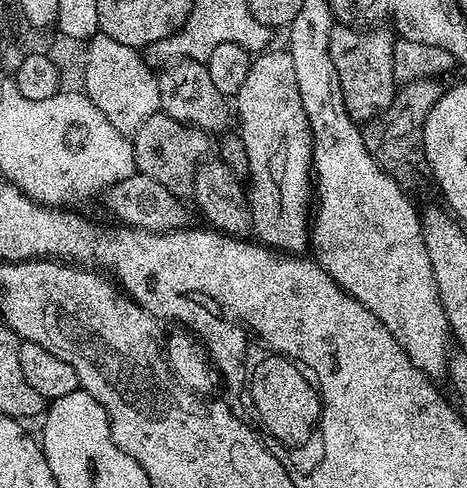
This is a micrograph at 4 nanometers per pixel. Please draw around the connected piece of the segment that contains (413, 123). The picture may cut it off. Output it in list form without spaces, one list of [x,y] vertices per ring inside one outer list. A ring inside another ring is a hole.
[[[436,78],[401,83],[396,96],[378,117],[380,137],[374,140],[374,155],[385,174],[391,176],[401,188],[411,190],[426,180],[424,163],[424,123],[438,98],[446,90]]]

